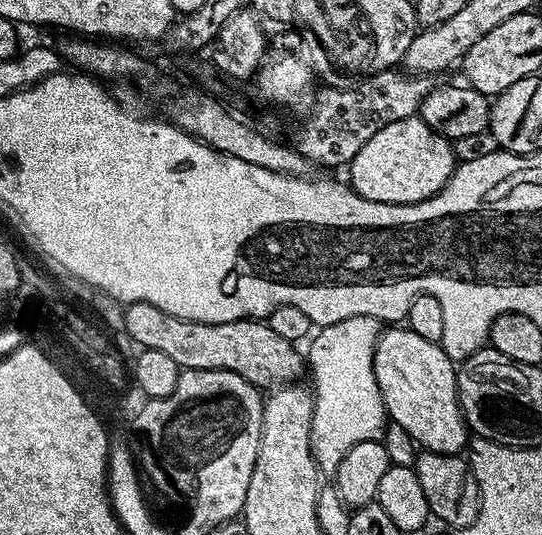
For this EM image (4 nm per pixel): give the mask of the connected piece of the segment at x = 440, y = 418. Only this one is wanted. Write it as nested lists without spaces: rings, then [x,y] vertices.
[[[388,327],[381,332],[374,351],[374,375],[384,400],[384,411],[406,429],[421,450],[456,455],[469,444],[470,430],[460,409],[456,371],[457,366],[442,346],[422,339],[422,335],[414,335],[412,329]]]

